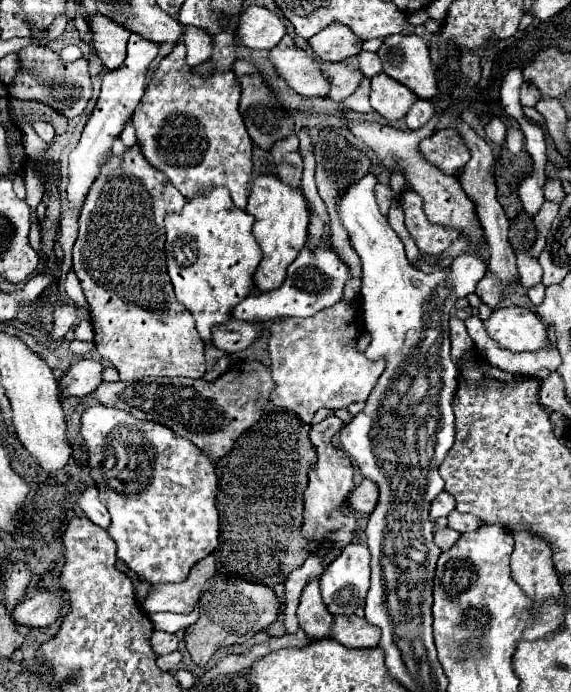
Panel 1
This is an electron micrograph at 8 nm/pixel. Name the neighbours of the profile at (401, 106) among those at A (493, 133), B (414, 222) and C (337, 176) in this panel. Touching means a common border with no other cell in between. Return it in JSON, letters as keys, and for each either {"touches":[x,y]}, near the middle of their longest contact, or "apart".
{"A":"apart","B":"apart","C":"apart"}

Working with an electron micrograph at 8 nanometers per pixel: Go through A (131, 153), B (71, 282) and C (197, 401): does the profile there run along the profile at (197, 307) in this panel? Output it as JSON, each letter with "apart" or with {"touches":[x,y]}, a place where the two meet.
{"A":{"touches":[169,275]},"B":"apart","C":"apart"}

